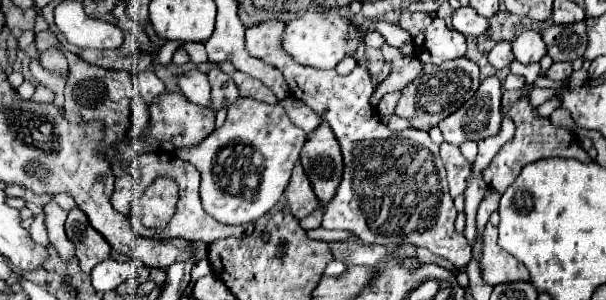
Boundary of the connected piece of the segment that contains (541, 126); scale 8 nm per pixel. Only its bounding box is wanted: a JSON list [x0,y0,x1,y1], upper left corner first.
[484,97,590,193]

